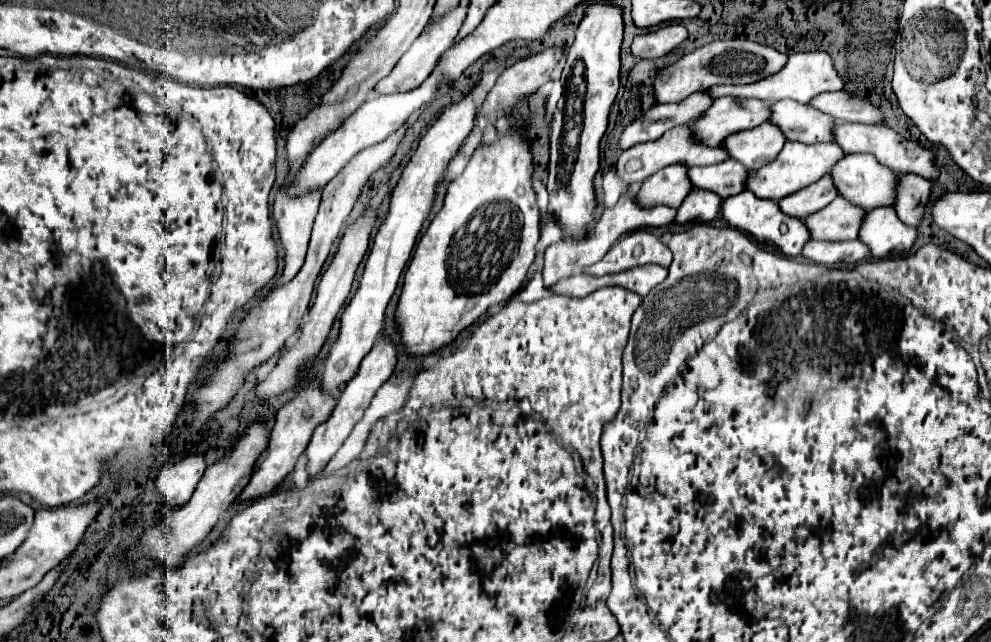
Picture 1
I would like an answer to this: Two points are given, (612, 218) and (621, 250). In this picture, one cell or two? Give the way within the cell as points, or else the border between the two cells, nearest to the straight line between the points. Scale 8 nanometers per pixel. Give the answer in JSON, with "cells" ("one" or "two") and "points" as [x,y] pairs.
{"cells":"two","points":[[582,273],[583,268],[600,262],[621,236],[638,229],[648,230]]}

